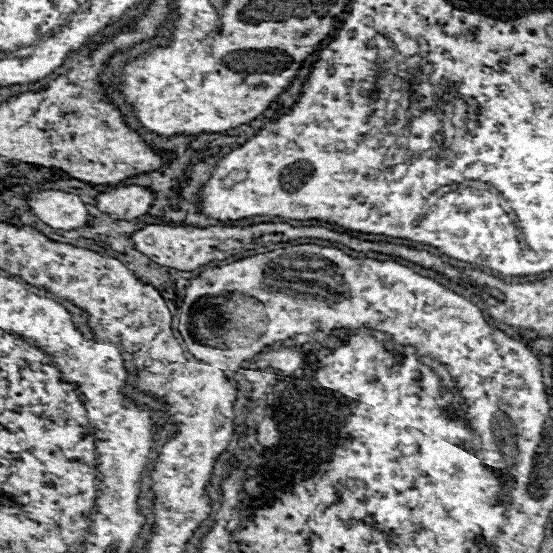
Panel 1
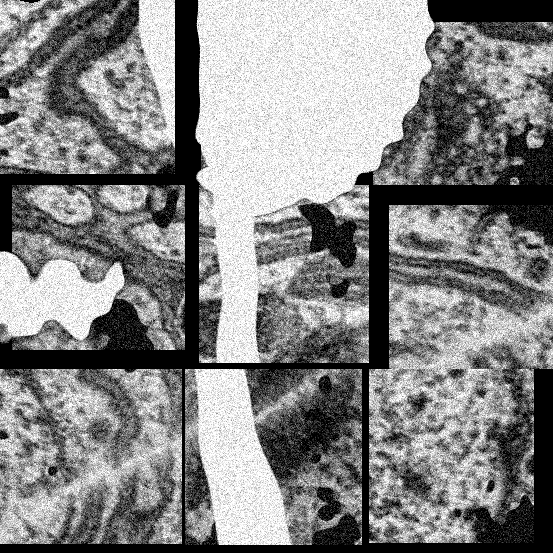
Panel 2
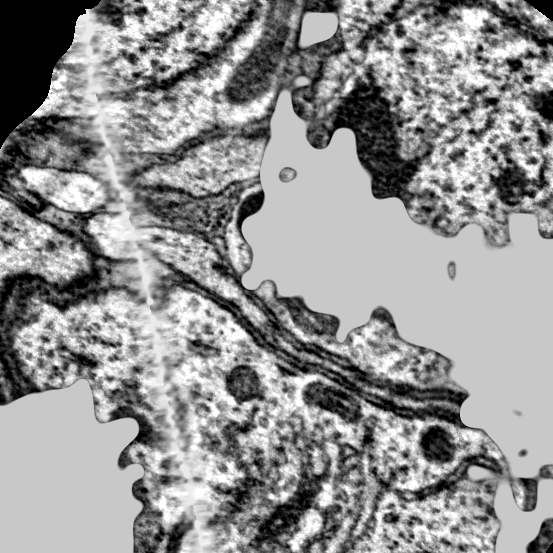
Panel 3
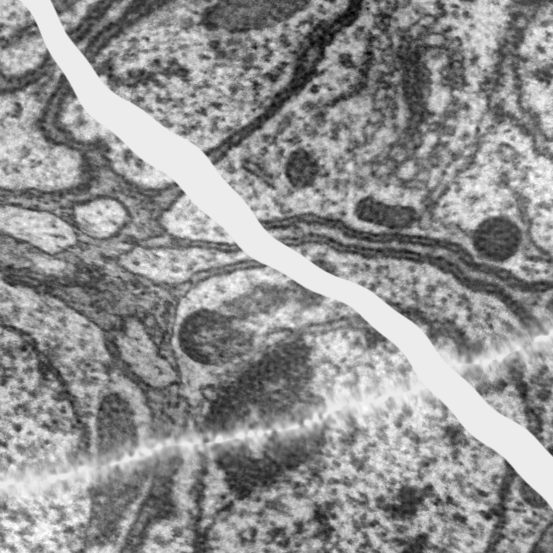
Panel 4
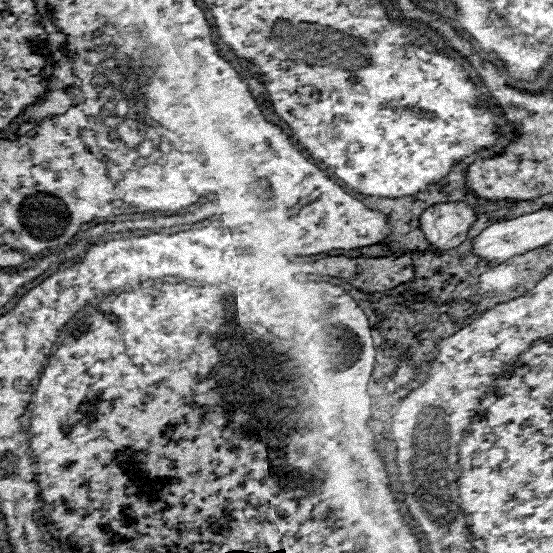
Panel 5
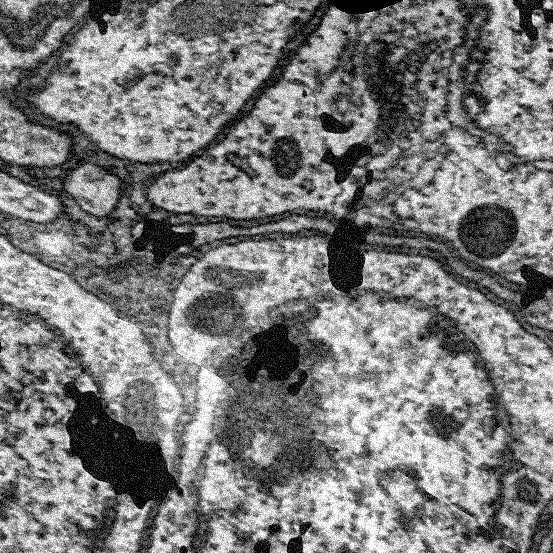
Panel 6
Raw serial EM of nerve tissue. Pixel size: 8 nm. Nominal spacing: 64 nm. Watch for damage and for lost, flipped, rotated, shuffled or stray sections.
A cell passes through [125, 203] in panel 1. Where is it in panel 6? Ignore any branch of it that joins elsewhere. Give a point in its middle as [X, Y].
[97, 191]

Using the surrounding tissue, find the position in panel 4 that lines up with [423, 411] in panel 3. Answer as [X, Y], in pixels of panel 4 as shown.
[465, 258]

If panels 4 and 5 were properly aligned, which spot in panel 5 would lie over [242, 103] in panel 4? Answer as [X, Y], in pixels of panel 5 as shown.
[322, 139]

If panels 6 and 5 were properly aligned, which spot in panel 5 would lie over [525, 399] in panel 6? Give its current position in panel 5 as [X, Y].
[6, 382]

